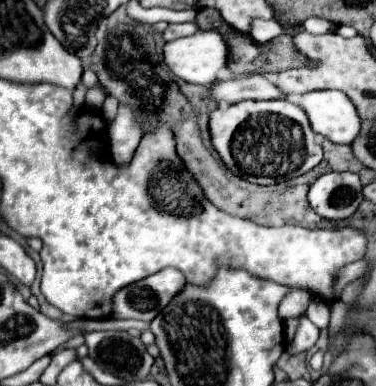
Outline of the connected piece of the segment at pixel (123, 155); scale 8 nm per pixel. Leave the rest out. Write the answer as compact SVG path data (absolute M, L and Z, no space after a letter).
M119 103L117 117L109 125L109 143L111 143L109 151L111 151L113 161L119 165L129 163L141 137L143 137L143 131L135 113L131 111L129 105Z

